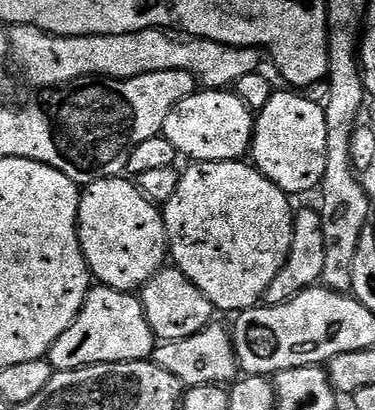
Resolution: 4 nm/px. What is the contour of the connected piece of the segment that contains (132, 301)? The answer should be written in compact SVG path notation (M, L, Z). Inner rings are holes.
M97 285L90 290L83 309L77 314L67 333L63 333L59 341L55 341L47 358L54 372L74 371L100 363L148 360L152 356L154 346L155 336L140 298L127 291L116 291Z

